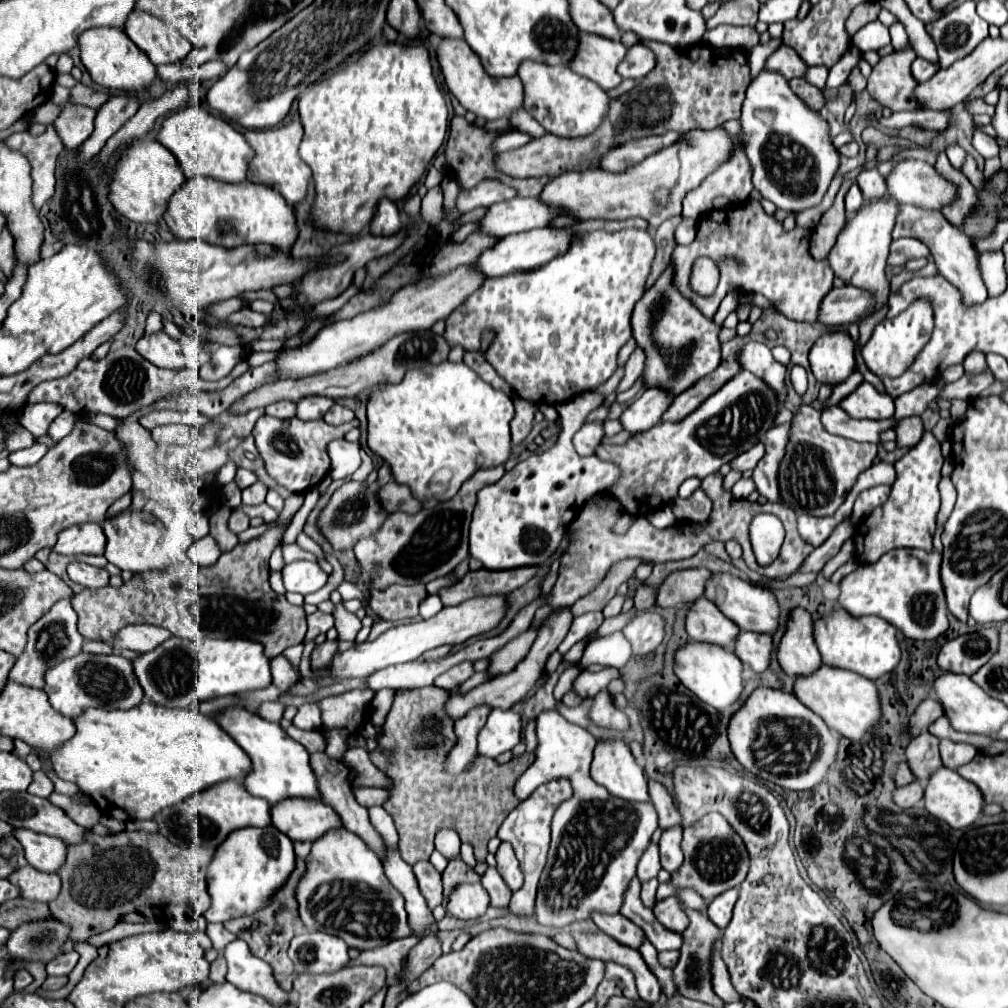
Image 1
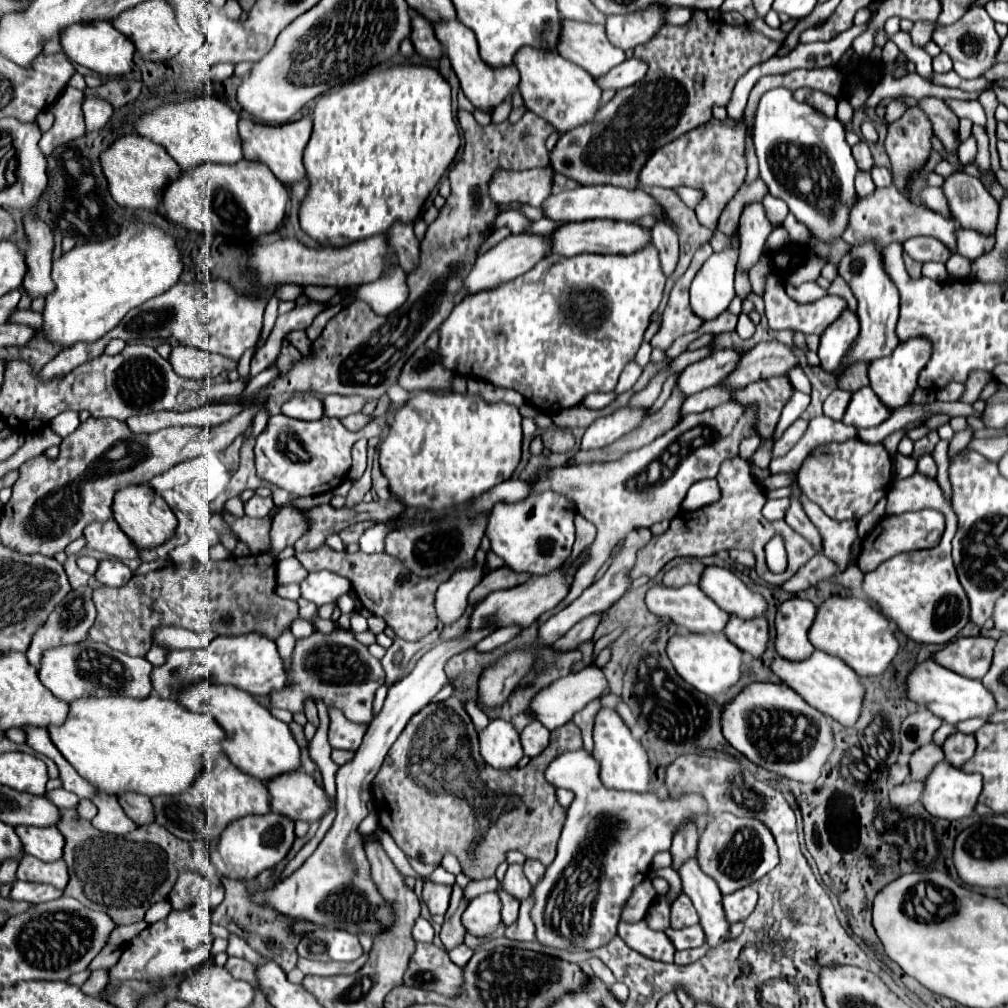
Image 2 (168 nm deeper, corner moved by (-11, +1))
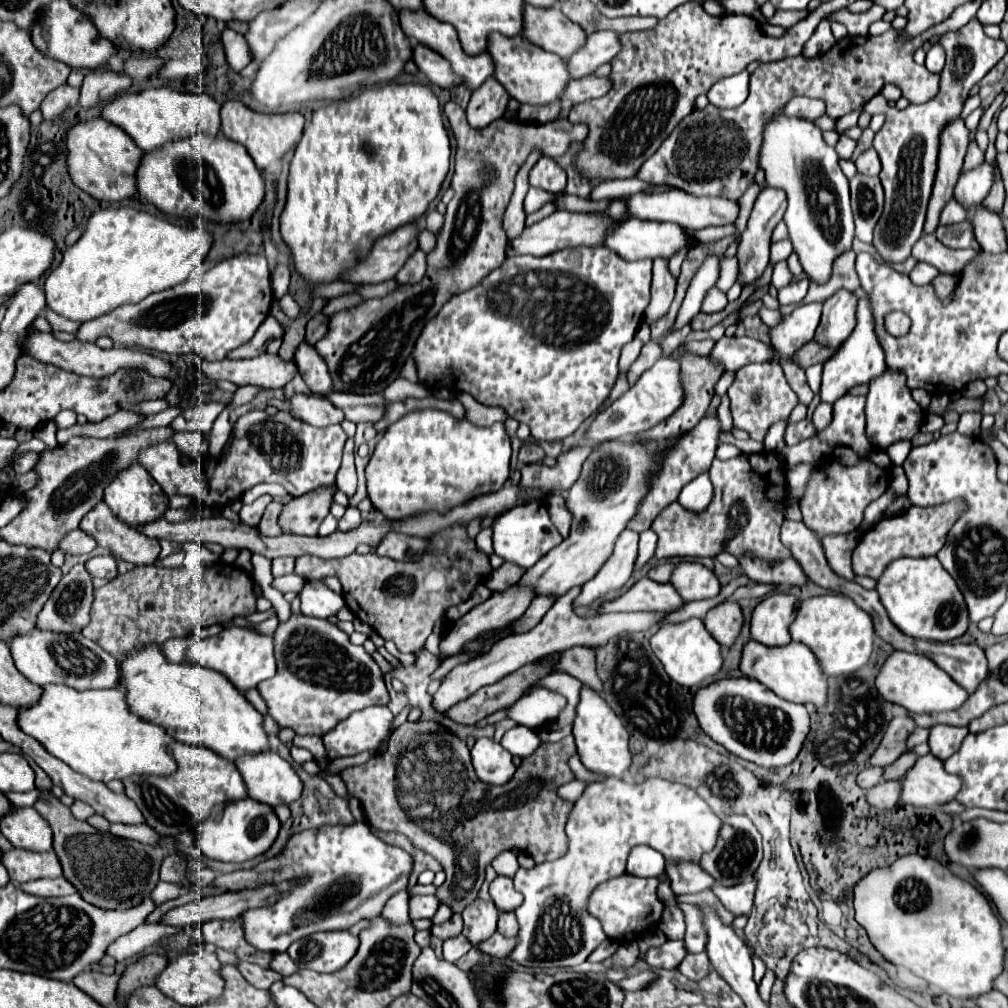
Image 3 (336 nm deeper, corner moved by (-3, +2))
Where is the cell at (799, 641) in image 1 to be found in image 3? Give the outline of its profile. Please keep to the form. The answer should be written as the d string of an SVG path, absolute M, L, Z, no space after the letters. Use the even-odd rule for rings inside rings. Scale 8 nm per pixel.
M775 592L755 606L751 614L751 638L765 646L785 646L791 642L789 624L797 614L799 600L791 594Z

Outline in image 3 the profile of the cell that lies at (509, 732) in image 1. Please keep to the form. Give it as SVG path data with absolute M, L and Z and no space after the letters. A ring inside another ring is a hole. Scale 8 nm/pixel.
M481 738L475 742L473 750L473 768L485 784L507 784L507 780L513 778L515 766L513 766L513 756L497 742L491 738Z

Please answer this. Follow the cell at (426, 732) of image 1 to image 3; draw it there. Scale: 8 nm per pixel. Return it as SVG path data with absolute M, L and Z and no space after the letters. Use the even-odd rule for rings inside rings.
M403 722L393 730L389 738L389 748L383 756L341 770L341 780L345 782L349 796L361 800L367 814L367 822L371 826L379 830L397 830L407 834L417 848L433 854L443 864L447 874L447 894L435 896L453 912L463 912L463 908L477 898L477 892L485 878L485 866L499 852L519 848L521 852L533 856L537 864L565 856L565 824L573 804L559 798L557 788L575 780L567 764L573 754L573 736L567 736L555 744L541 744L531 756L521 762L515 776L505 786L489 786L479 782L471 764L469 748L463 740L451 736L445 728L435 722Z

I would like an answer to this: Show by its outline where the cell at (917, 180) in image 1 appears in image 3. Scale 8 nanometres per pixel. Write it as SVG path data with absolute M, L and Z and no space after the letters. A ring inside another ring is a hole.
M973 206L967 208L967 220L973 222L977 242L983 252L999 254L1007 252L1007 234L1001 218L983 206Z

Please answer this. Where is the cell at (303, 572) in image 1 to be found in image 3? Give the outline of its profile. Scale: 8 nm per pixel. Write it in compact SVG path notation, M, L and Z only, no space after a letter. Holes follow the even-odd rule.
M305 582L305 588L299 592L301 612L313 618L331 618L345 606L341 594L335 594L321 582Z

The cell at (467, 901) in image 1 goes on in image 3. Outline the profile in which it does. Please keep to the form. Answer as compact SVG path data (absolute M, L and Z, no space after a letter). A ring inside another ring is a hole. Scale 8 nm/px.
M475 900L463 910L463 936L471 944L479 944L487 940L495 930L497 930L497 920L499 920L499 910L491 900Z

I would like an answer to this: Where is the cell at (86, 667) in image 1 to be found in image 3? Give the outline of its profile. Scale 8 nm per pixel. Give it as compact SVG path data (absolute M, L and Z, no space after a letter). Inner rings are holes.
M33 628L31 632L13 636L9 642L9 650L17 670L37 686L67 684L77 690L87 690L115 688L119 682L119 662L103 648L99 648L95 642L81 636L81 632L57 634Z

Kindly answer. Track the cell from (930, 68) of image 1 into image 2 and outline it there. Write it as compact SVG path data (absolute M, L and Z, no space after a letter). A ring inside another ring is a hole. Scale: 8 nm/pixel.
M941 53L941 55L937 55L935 59L933 59L933 71L935 73L947 73L947 71L951 71L951 59L947 57L947 53Z

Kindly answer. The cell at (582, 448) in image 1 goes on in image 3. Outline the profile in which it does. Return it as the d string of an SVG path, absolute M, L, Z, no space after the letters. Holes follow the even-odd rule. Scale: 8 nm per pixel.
M661 360L655 362L643 376L631 386L619 400L615 400L607 410L603 410L589 430L585 438L591 442L605 442L605 440L629 440L635 438L639 432L653 428L655 424L663 422L675 408L683 404L683 384L681 384L681 366L675 360Z

